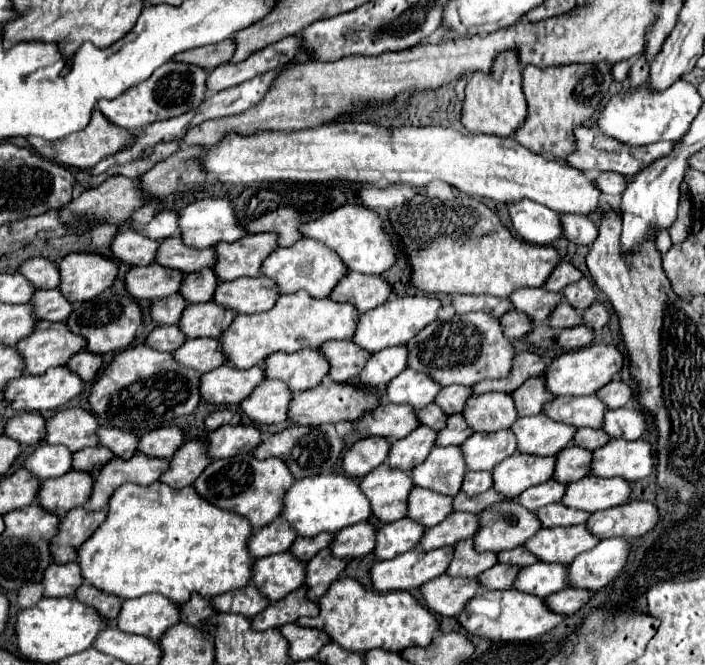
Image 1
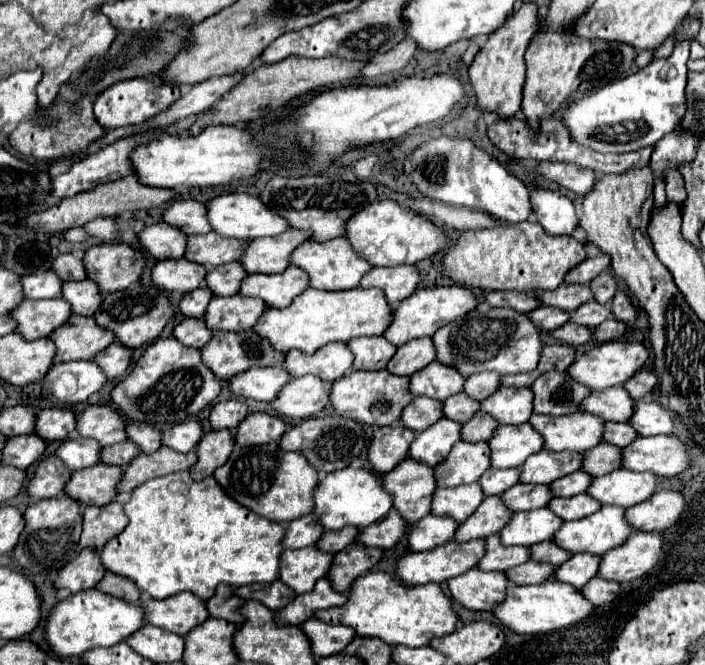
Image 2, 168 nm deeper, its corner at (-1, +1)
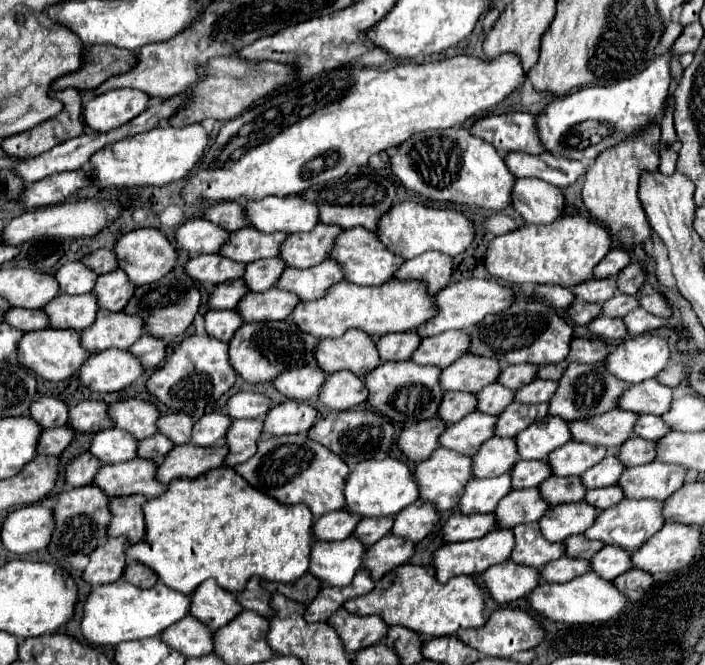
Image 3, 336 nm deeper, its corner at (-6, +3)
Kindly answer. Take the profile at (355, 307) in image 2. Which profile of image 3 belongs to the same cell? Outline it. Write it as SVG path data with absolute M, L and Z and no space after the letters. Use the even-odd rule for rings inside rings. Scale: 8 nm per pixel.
M392 278L382 286L356 286L352 282L338 282L328 294L314 302L300 302L292 312L292 320L316 338L338 338L350 328L360 328L374 338L388 332L416 330L436 316L434 296L428 294L426 282Z

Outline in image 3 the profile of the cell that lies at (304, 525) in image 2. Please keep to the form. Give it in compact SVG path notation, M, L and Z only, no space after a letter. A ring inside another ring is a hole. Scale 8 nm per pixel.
M348 510L328 512L314 520L312 530L314 530L316 540L344 540L352 536L360 520L362 518L356 518L356 514L348 514Z

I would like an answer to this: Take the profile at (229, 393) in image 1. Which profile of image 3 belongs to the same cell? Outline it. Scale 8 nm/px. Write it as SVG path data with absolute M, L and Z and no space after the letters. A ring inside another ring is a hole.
M304 366L288 370L274 380L274 386L292 400L314 400L320 394L320 386L326 382L326 372L318 366Z

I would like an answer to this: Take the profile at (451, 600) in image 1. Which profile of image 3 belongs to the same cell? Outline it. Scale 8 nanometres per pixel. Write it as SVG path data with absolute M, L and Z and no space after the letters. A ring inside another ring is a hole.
M508 560L488 568L482 574L482 580L492 598L500 604L506 604L528 596L540 584L540 570Z

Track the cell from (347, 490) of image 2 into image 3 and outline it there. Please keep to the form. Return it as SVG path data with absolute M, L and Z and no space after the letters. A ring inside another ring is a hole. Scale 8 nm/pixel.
M386 458L386 460L368 460L360 462L358 468L354 468L348 476L346 488L346 510L356 512L364 518L372 516L396 516L406 506L414 504L420 498L418 484L414 480L414 470L408 462L398 458Z

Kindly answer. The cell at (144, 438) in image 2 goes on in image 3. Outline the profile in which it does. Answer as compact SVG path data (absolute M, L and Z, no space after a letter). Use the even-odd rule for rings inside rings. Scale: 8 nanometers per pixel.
M171 412L163 415L158 422L158 428L164 436L172 438L174 444L188 444L192 440L192 416L184 412Z

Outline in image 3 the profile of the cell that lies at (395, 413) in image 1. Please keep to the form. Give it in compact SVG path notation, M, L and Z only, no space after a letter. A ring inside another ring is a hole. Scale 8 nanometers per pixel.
M444 392L444 400L440 404L438 416L446 424L460 422L466 414L476 410L476 394L464 394L464 392Z

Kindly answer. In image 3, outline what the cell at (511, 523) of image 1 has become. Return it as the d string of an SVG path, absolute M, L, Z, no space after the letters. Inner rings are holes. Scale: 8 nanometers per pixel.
M582 500L554 506L552 510L548 510L548 514L544 514L544 518L538 520L538 524L544 538L548 538L550 542L564 542L564 538L588 530L596 516L598 510Z

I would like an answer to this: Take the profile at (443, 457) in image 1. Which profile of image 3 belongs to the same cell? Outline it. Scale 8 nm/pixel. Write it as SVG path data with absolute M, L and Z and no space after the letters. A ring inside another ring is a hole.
M494 436L482 444L474 458L474 476L492 478L506 472L512 472L512 466L520 460L514 438Z

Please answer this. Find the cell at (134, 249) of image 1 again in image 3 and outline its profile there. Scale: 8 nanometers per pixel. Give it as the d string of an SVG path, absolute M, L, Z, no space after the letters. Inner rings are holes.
M204 218L188 220L176 230L176 242L180 250L190 252L190 256L198 254L216 254L224 242L228 242L230 232L222 226L208 222Z

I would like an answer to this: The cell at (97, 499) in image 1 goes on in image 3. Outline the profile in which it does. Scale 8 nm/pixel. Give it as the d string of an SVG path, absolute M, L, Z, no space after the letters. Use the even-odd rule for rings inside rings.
M184 444L176 446L172 452L166 454L164 462L158 466L158 480L168 484L174 478L196 478L206 474L208 470L216 470L226 466L224 458L228 454L228 446L194 446Z

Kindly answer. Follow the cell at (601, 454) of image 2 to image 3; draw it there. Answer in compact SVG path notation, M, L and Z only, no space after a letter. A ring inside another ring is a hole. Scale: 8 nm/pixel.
M630 438L628 442L624 442L624 446L620 446L618 458L626 466L648 464L656 458L656 442L644 440L644 438Z

